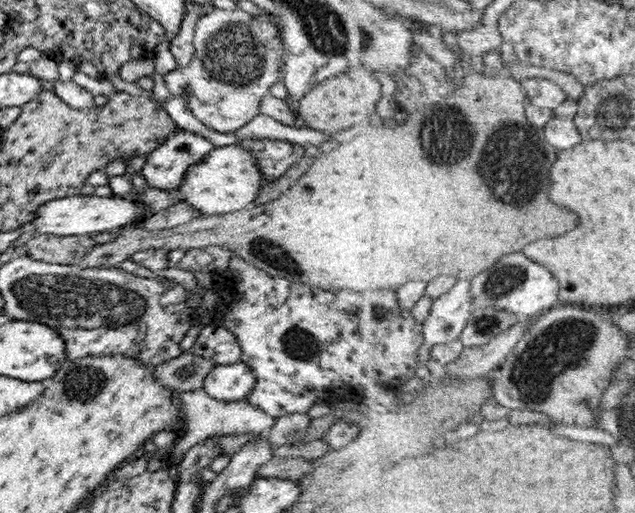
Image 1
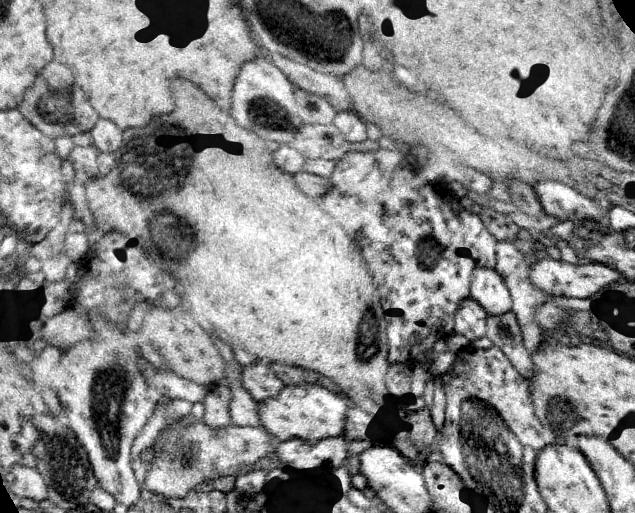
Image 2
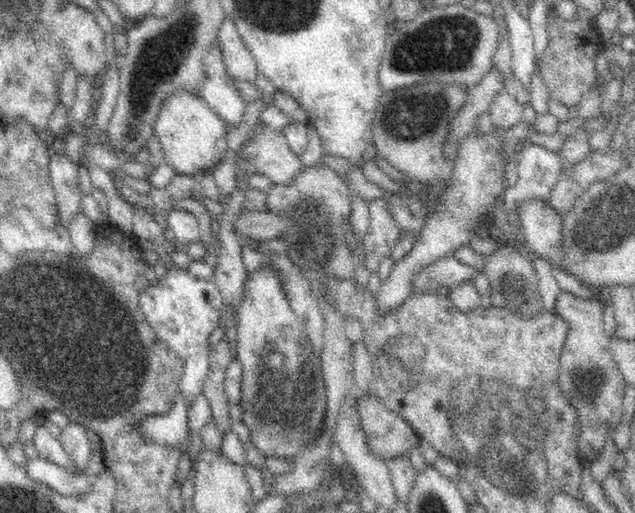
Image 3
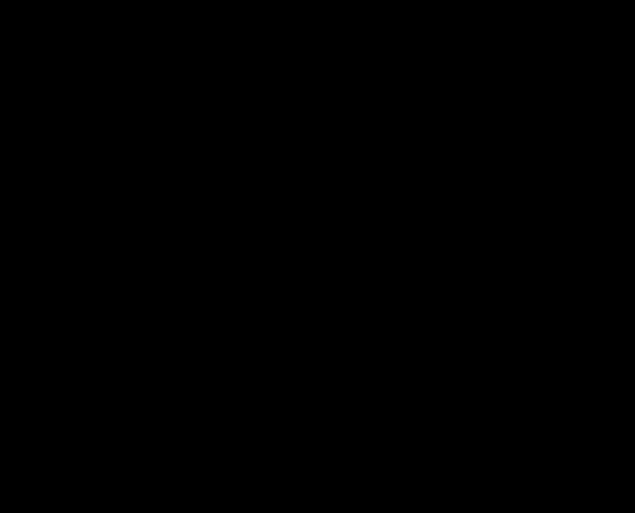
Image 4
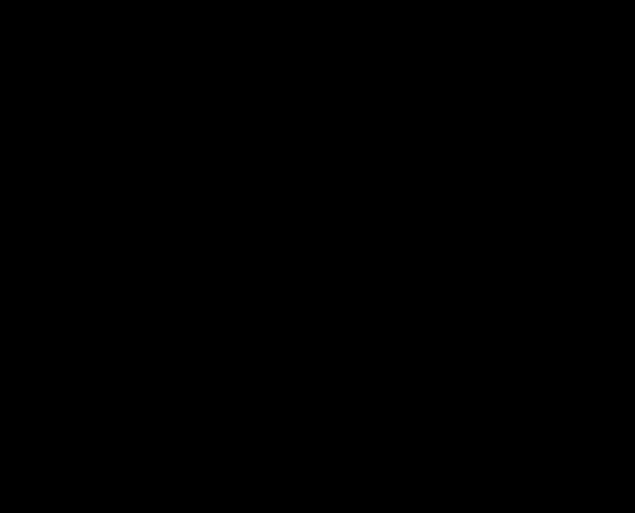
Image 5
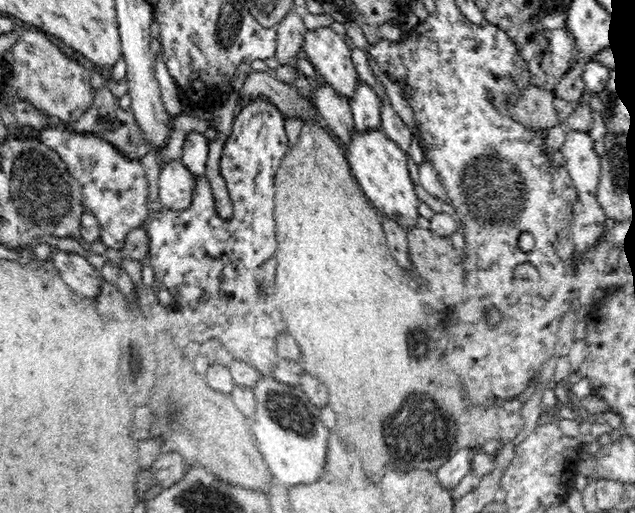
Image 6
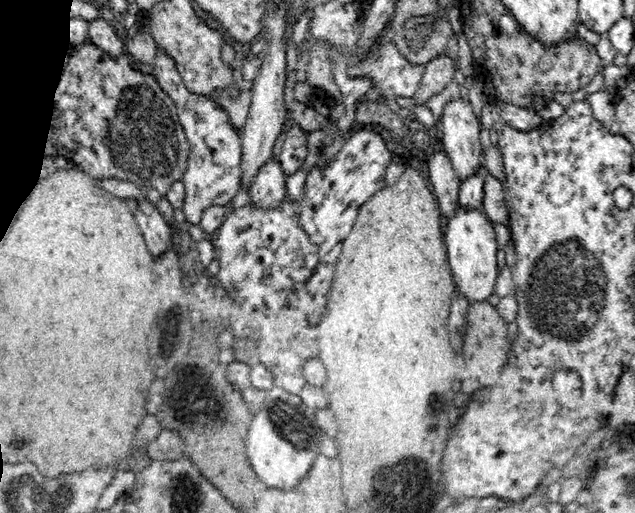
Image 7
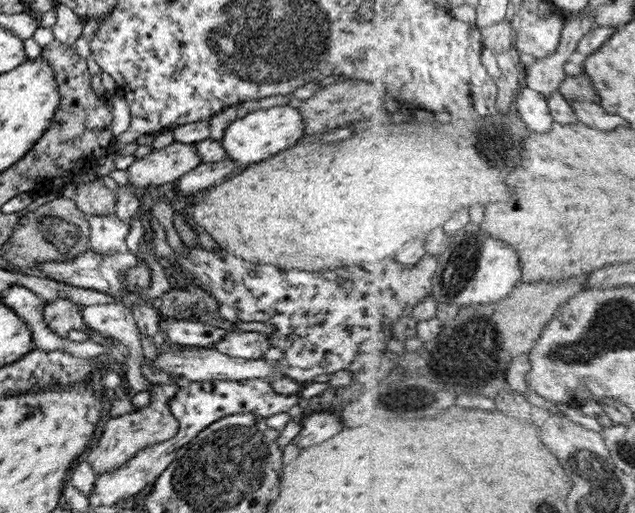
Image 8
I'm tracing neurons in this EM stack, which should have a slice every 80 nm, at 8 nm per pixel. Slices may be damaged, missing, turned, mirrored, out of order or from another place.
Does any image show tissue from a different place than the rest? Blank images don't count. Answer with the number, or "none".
3

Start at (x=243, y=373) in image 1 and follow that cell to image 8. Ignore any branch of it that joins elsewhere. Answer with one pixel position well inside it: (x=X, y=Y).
(x=240, y=345)

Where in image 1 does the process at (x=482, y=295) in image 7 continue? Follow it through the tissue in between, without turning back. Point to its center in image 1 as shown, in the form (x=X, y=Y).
(x=218, y=188)

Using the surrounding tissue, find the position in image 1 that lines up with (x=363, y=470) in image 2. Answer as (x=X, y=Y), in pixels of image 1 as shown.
(x=126, y=194)

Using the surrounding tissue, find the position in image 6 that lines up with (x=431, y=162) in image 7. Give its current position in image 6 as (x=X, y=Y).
(x=319, y=104)

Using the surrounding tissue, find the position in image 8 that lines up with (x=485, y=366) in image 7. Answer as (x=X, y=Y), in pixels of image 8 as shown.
(x=366, y=95)

